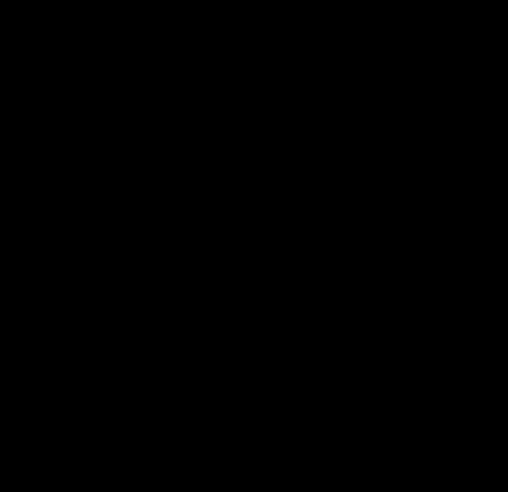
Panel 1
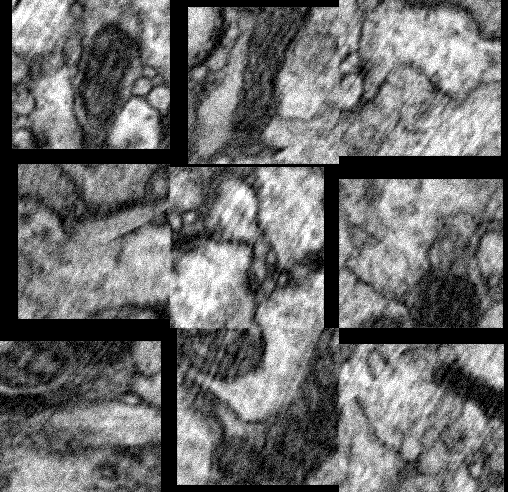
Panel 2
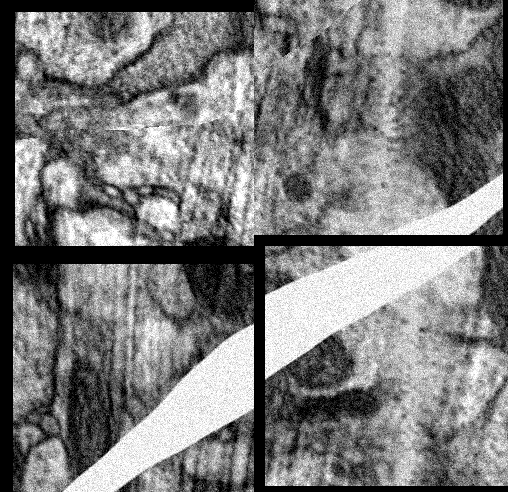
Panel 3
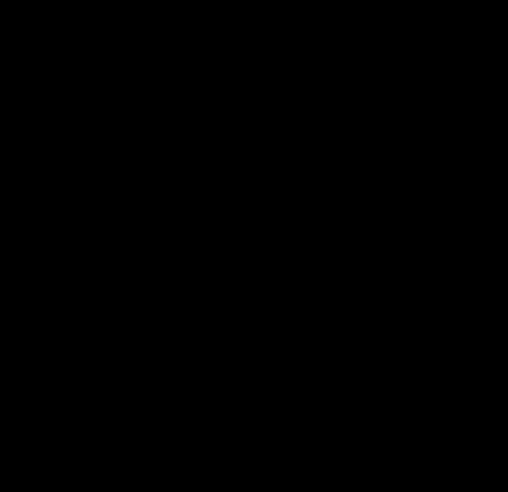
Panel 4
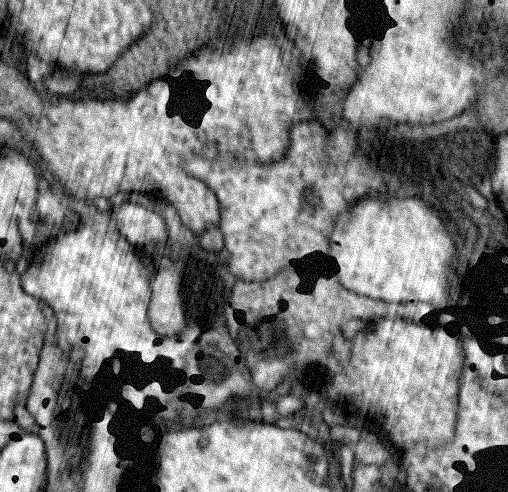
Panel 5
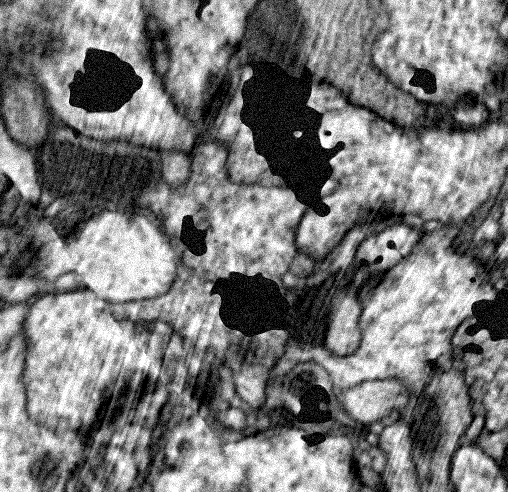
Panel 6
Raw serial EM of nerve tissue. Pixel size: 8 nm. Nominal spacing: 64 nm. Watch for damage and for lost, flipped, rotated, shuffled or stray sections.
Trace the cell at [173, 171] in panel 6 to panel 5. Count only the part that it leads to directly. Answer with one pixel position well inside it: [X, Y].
[342, 144]

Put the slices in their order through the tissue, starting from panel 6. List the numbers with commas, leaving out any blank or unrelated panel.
6, 5, 3, 2

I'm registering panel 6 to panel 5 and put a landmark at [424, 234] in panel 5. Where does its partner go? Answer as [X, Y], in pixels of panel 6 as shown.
[96, 241]

